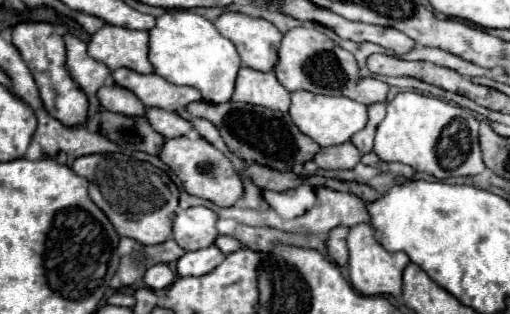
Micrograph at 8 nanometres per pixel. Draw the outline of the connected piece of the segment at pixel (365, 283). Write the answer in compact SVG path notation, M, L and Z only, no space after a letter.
M358 224L350 228L346 238L348 242L348 270L350 282L354 290L366 296L400 296L402 294L402 270L408 266L410 258L406 254L390 254L384 246L374 238L374 230L370 224Z

